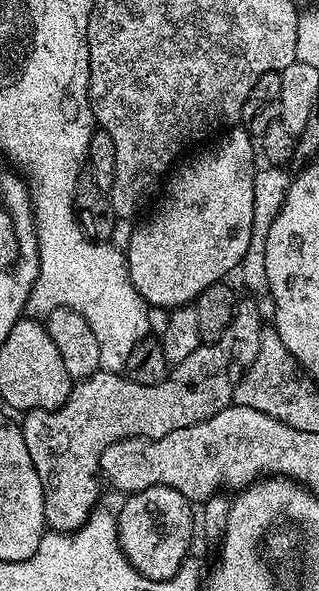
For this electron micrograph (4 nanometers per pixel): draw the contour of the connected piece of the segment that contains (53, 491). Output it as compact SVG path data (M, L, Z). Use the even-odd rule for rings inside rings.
M238 299L237 312L221 339L213 344L202 343L201 347L195 350L195 354L190 354L188 358L183 358L183 362L172 365L169 376L163 382L155 386L143 386L120 372L102 370L94 376L86 376L84 380L76 381L63 406L55 410L24 413L20 421L21 433L23 442L27 442L31 462L39 474L39 482L43 486L46 529L54 532L73 532L85 525L87 518L98 507L101 484L103 488L103 480L99 475L101 455L103 450L107 450L107 446L120 440L163 438L163 434L171 434L171 430L195 426L195 422L203 422L234 403L233 392L237 389L238 382L259 354L262 331L260 306L253 300Z

